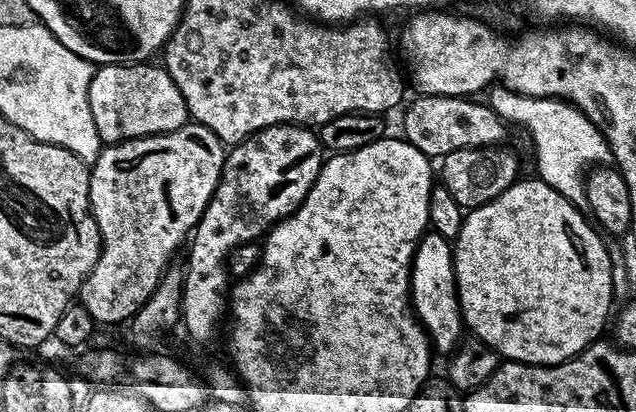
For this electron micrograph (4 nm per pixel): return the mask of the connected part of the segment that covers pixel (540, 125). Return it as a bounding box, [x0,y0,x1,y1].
[488,87,611,210]

